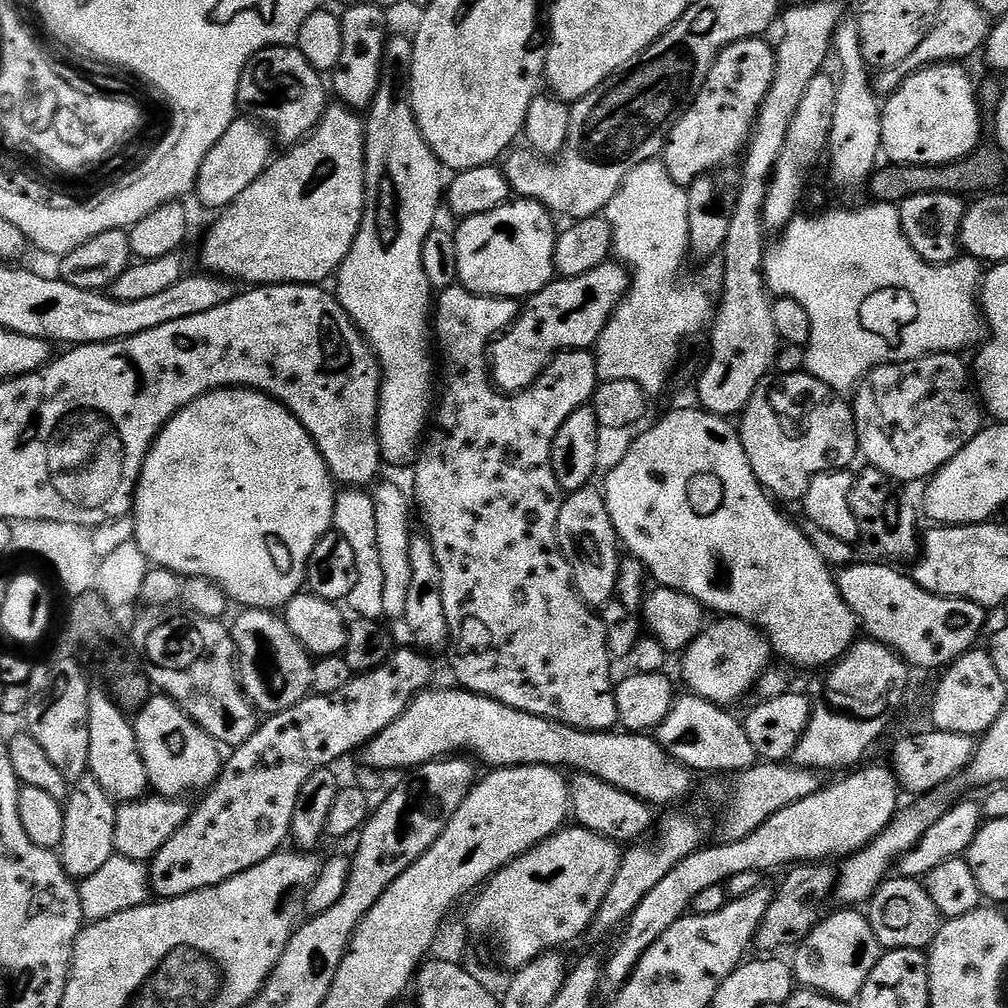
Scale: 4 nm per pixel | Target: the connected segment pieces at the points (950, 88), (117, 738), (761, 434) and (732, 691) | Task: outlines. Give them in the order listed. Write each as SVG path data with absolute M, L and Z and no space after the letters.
M960 62L935 64L915 72L904 80L898 90L883 101L880 121L882 122L882 142L880 147L892 164L905 166L935 166L952 164L969 156L974 149L981 147L980 104L976 101L976 88L968 77L965 65Z
M96 686L89 691L88 694L88 729L90 730L90 758L88 759L88 771L98 784L102 786L102 790L106 790L112 796L112 799L117 802L127 802L130 800L139 800L149 791L148 775L146 774L146 766L142 762L142 754L138 750L138 742L136 741L136 729L133 721L129 719L124 711L112 701L107 691L103 687Z
M804 370L787 374L769 374L762 382L758 382L750 402L739 417L738 431L742 446L746 450L746 458L750 458L750 466L758 482L764 491L777 501L803 501L810 482L819 472L847 469L848 463L858 456L851 403L834 390L830 390L830 386L809 376Z
M731 618L717 619L717 624L709 623L698 638L685 648L680 660L680 676L689 693L709 700L712 704L732 706L744 695L751 693L766 669L774 653L771 644L760 629L745 620Z

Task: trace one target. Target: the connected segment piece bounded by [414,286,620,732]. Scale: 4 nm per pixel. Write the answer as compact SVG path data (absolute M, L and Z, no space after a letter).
M463 286L445 288L435 297L434 340L438 345L439 359L442 361L442 387L439 389L438 403L434 408L434 423L422 445L420 459L414 465L414 473L416 472L414 504L418 509L418 516L420 512L421 518L424 519L423 531L434 546L434 558L438 558L438 570L442 570L442 606L446 606L446 622L450 626L448 638L450 653L452 652L452 672L456 675L455 683L466 692L476 692L480 696L502 702L519 712L541 716L547 720L557 720L587 732L607 732L615 729L620 719L616 705L616 689L614 681L610 678L613 659L608 653L606 626L590 605L577 594L576 584L572 581L572 561L558 539L558 514L562 493L558 486L558 478L554 478L552 465L554 438L558 438L558 430L562 430L562 422L566 422L566 418L570 418L574 410L585 407L595 397L598 387L596 358L588 350L557 352L556 357L549 362L548 369L529 388L515 394L499 391L492 382L490 345L514 323L520 315L520 310L521 305L515 299L503 296L479 296Z

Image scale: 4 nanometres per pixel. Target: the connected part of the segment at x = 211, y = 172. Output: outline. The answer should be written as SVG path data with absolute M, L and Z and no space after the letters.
M247 118L235 120L230 130L226 130L226 134L218 138L214 150L206 154L196 179L194 196L208 208L227 208L234 202L234 198L238 198L238 194L242 194L242 190L246 190L246 186L250 186L250 182L257 180L267 170L274 156L271 143L273 144L273 141L269 133L257 121Z

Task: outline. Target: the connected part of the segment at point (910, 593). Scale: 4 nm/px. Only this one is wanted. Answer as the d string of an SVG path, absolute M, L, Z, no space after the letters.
M853 562L836 576L846 606L871 639L892 649L905 664L916 668L943 670L959 656L973 651L984 632L989 613L981 604L953 596L935 596L916 585L911 575L899 572L888 562Z

